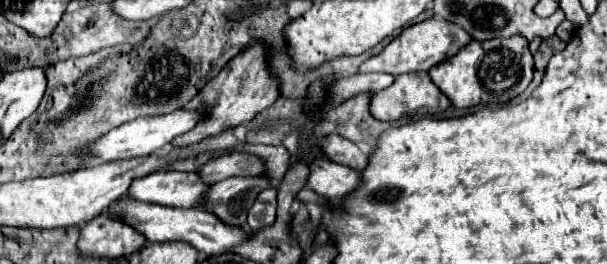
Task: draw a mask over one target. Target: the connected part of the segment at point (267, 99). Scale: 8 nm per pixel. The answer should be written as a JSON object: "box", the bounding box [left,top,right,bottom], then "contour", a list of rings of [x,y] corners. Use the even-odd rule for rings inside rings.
{"box":[171,45,279,147],"contour":[[[251,45],[247,51],[239,53],[237,57],[233,57],[227,67],[219,73],[219,77],[211,79],[183,109],[199,109],[199,113],[203,113],[203,117],[199,119],[199,125],[189,131],[183,133],[181,137],[175,137],[175,141],[171,143],[173,147],[185,147],[185,145],[195,145],[207,137],[215,137],[227,129],[233,129],[241,123],[249,123],[255,119],[257,113],[261,113],[263,109],[271,107],[279,97],[279,81],[269,73],[267,69],[267,61],[265,61],[265,47],[259,45]]]}

